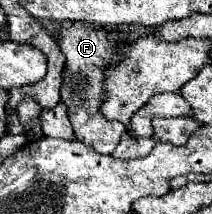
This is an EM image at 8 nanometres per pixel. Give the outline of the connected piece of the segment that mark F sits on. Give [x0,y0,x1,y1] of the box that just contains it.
[60,22,126,154]

